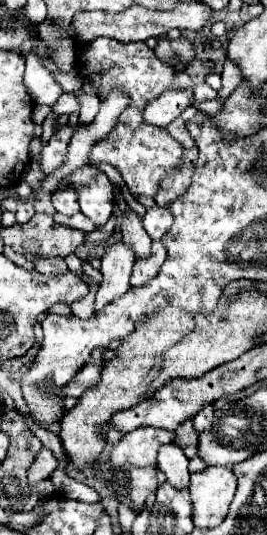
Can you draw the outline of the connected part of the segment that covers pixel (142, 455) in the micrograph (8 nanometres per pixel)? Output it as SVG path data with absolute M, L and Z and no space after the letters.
M139 427L135 431L129 431L113 449L111 463L115 467L121 467L125 463L131 463L135 467L149 467L157 465L157 451L165 443L173 443L175 433L157 429L157 427Z

